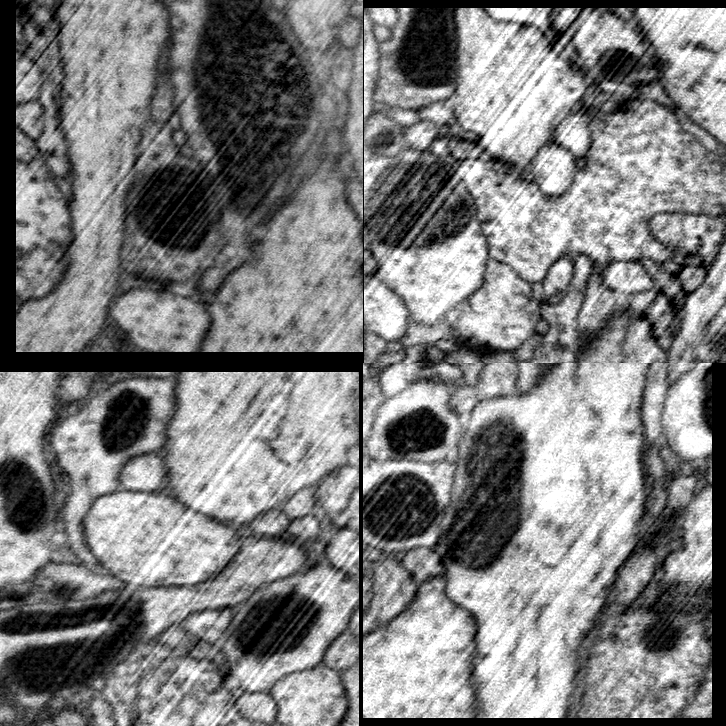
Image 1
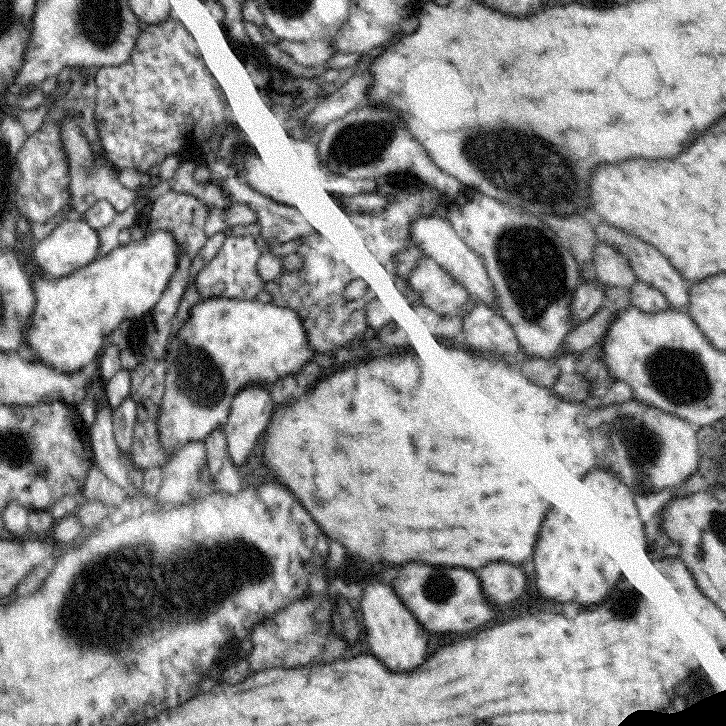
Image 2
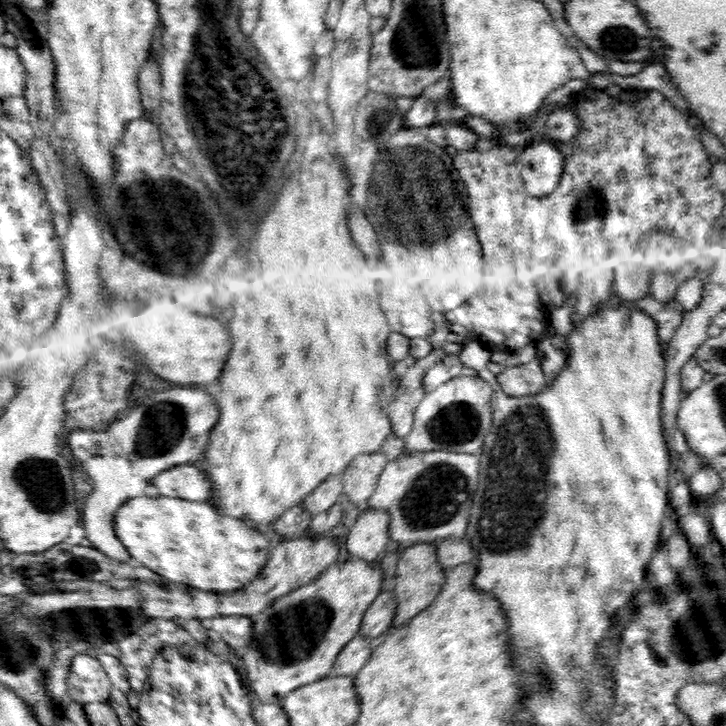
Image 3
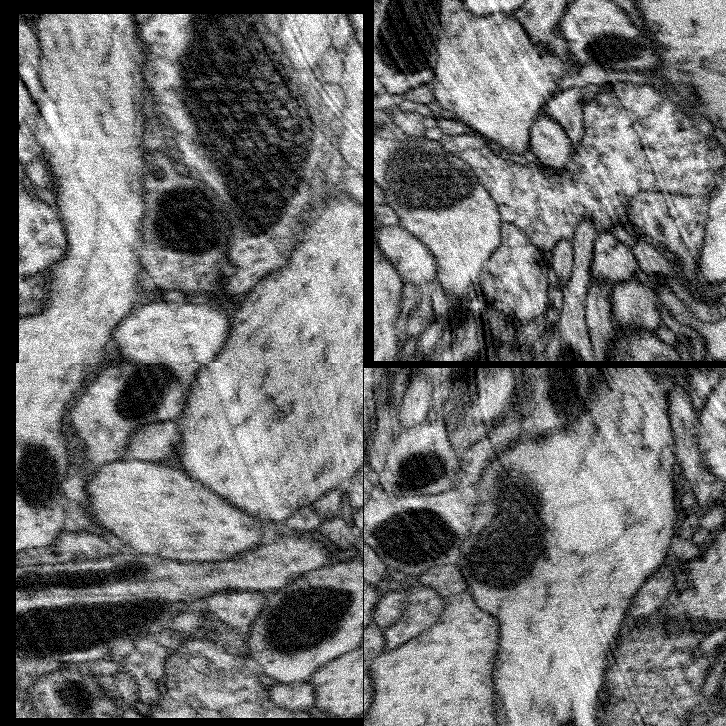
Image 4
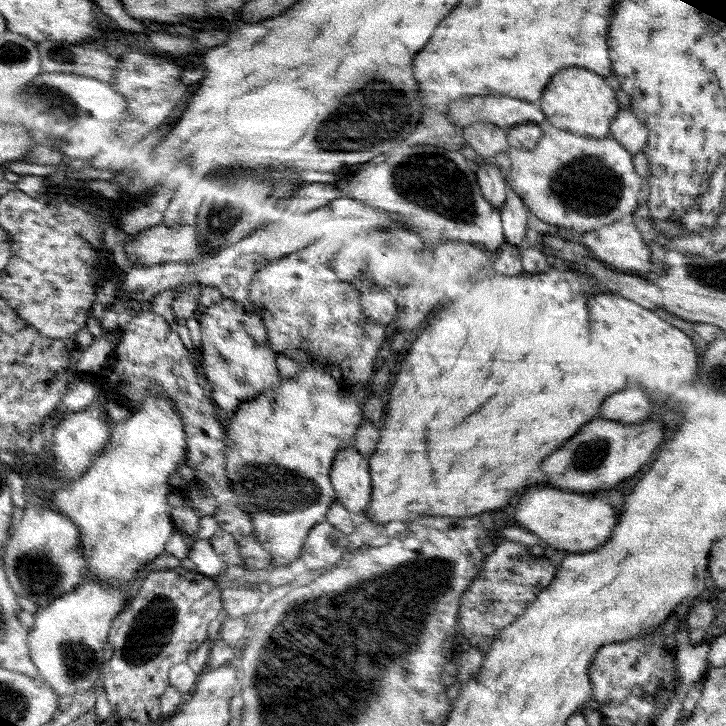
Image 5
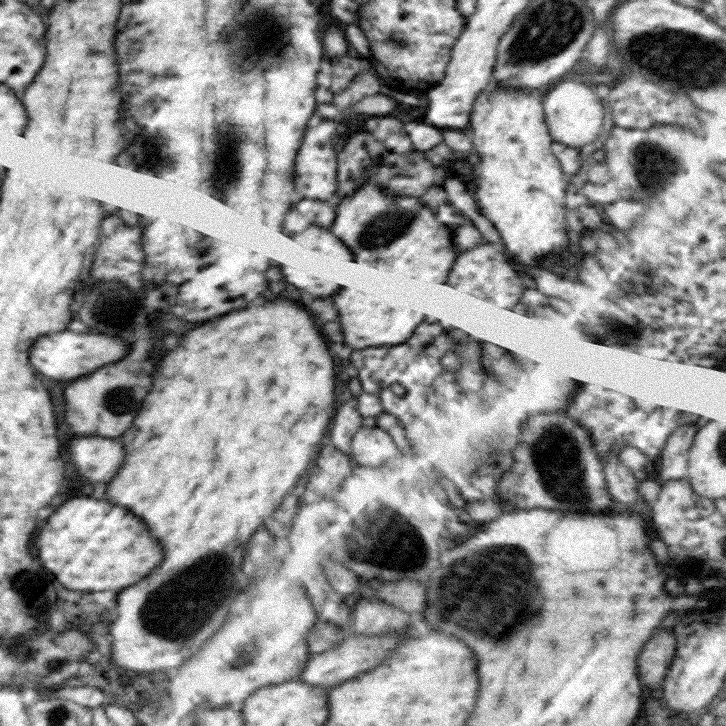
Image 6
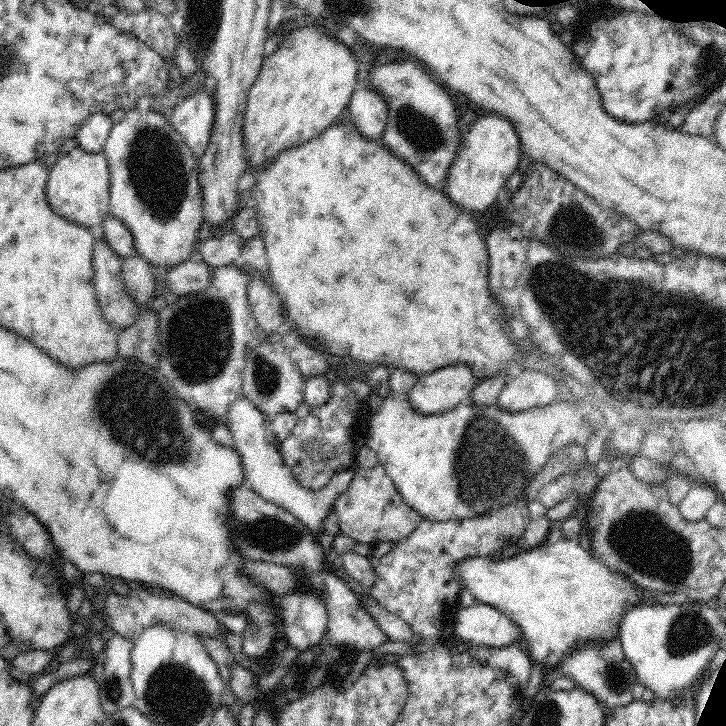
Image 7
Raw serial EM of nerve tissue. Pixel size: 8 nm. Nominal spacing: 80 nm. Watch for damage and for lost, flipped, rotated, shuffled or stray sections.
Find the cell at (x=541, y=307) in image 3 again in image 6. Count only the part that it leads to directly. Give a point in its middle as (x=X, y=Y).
(x=482, y=276)

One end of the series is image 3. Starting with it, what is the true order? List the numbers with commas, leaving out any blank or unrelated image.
3, 1, 4, 7, 5, 2, 6

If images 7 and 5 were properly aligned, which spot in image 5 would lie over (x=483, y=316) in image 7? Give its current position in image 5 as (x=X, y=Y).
(x=406, y=513)

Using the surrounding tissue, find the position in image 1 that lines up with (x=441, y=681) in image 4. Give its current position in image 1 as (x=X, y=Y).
(x=402, y=682)

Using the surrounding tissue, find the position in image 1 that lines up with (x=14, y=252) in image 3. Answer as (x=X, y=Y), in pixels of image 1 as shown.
(x=30, y=231)

